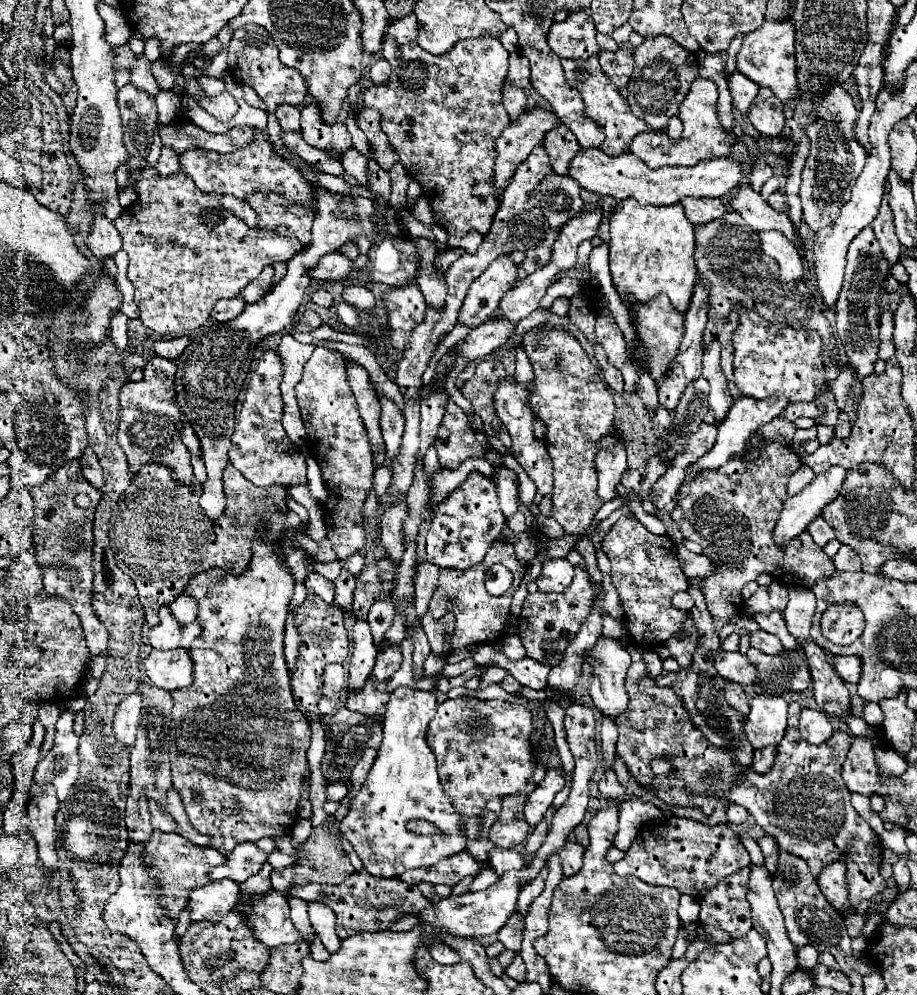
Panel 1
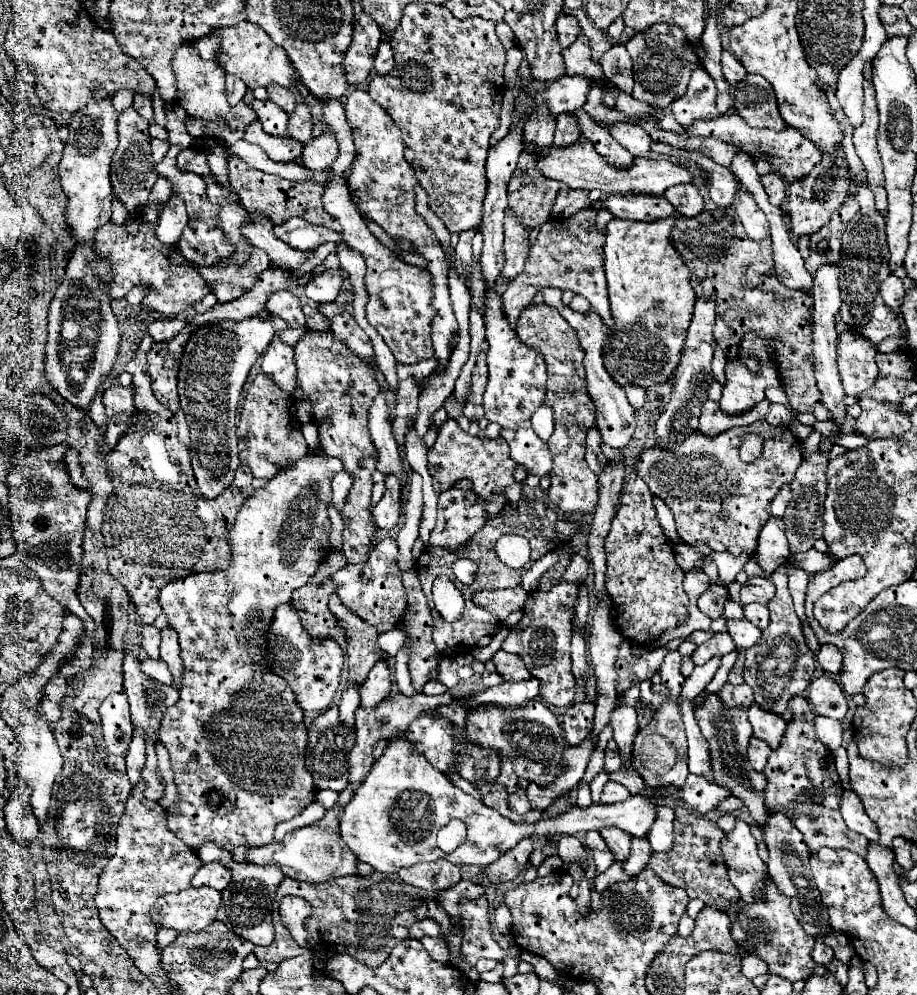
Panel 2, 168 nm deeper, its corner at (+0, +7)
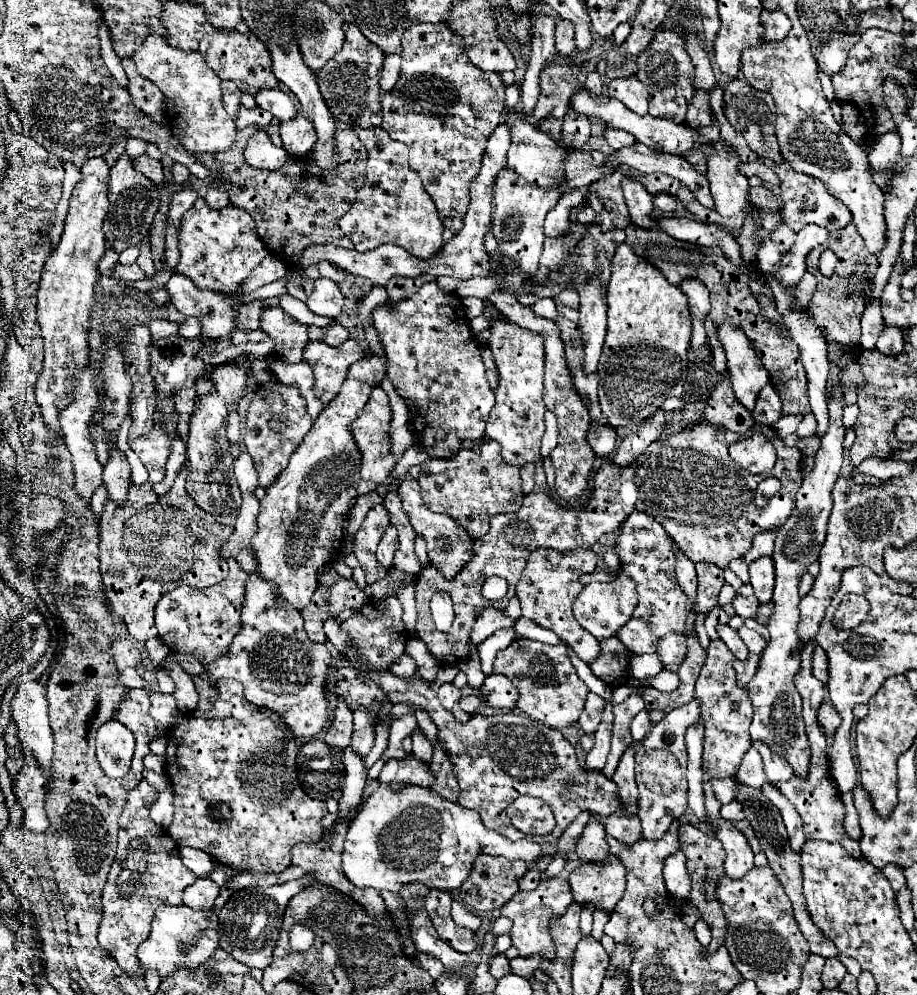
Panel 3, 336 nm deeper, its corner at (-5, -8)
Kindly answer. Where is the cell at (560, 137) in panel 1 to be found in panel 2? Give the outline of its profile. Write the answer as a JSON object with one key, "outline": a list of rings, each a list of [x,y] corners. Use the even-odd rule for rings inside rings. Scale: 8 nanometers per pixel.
{"outline":[[[571,112],[559,116],[557,118],[557,130],[555,130],[555,142],[553,142],[553,146],[555,148],[565,148],[565,144],[573,144],[573,140],[577,136],[581,136],[581,134],[577,130],[575,116]]]}

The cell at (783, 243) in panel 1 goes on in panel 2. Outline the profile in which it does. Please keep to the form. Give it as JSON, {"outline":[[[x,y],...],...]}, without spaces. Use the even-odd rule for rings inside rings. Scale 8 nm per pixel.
{"outline":[[[745,188],[739,190],[739,200],[735,202],[735,210],[737,210],[739,220],[743,222],[745,232],[751,240],[761,242],[769,236],[769,222],[767,222],[763,210],[755,204],[753,196]]]}

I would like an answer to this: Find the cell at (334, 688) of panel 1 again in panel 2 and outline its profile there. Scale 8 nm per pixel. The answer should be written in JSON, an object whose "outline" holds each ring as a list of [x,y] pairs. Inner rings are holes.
{"outline":[[[283,604],[275,610],[275,620],[269,632],[269,656],[267,656],[269,668],[283,676],[287,684],[293,688],[297,696],[297,704],[303,710],[319,712],[329,708],[333,696],[339,690],[341,684],[341,672],[345,666],[345,654],[343,648],[333,640],[327,638],[323,642],[309,642],[307,632],[303,630],[299,616],[291,604]]]}

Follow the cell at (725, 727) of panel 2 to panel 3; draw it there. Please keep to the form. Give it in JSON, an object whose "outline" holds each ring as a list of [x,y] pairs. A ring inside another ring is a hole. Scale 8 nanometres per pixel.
{"outline":[[[740,783],[738,785],[738,797],[740,797],[740,803],[744,807],[744,815],[746,819],[750,821],[750,825],[754,827],[754,833],[762,845],[762,851],[766,853],[768,857],[768,865],[770,869],[776,873],[776,877],[780,879],[786,895],[790,897],[792,905],[794,905],[794,919],[802,931],[802,935],[806,937],[808,945],[810,945],[810,951],[816,953],[816,955],[822,955],[822,957],[836,957],[838,955],[838,949],[834,947],[834,943],[830,943],[830,939],[826,939],[826,935],[822,931],[818,931],[818,927],[814,927],[814,923],[810,921],[808,917],[808,911],[806,911],[806,899],[802,895],[802,867],[800,867],[800,855],[794,853],[790,849],[790,841],[788,841],[788,835],[786,835],[786,827],[782,823],[782,817],[778,813],[778,809],[768,803],[768,799],[762,795],[760,789],[752,789],[752,787],[744,787]]]}

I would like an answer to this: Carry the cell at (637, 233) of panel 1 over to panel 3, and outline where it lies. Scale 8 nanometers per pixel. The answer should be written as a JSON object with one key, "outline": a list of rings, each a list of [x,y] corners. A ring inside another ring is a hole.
{"outline":[[[626,243],[618,245],[610,271],[606,343],[598,363],[598,401],[608,425],[618,429],[646,421],[668,397],[682,397],[692,319],[686,295],[666,283],[666,277],[634,255]]]}

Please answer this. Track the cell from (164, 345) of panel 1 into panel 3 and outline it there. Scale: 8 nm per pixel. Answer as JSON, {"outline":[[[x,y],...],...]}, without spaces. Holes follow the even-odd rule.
{"outline":[[[154,319],[148,327],[150,327],[150,333],[152,333],[152,341],[158,341],[158,339],[164,339],[164,337],[170,337],[170,335],[176,335],[176,331],[178,331],[178,325],[176,323],[170,323],[166,319]]]}

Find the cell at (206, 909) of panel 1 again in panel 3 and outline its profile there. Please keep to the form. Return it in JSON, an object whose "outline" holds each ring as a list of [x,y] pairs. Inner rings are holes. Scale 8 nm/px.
{"outline":[[[160,905],[156,909],[152,931],[148,939],[138,947],[138,961],[144,971],[156,971],[160,979],[174,975],[174,971],[186,967],[196,969],[214,955],[218,949],[218,917],[214,911],[194,911],[186,905]]]}

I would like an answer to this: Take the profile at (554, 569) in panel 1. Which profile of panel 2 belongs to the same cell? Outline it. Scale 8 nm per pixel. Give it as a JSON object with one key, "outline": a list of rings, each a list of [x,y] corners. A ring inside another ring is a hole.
{"outline":[[[573,554],[573,558],[569,560],[569,566],[565,568],[565,572],[561,576],[561,582],[579,584],[579,582],[583,582],[587,578],[587,574],[589,574],[589,562],[583,556]]]}

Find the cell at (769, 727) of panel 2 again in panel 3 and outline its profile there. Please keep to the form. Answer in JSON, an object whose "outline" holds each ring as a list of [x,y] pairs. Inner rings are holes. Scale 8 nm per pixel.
{"outline":[[[754,743],[754,747],[758,749],[758,753],[762,755],[762,761],[764,761],[764,773],[768,777],[768,781],[774,785],[774,783],[780,783],[780,781],[788,781],[794,773],[792,773],[792,767],[786,763],[784,757],[772,753],[764,743]]]}

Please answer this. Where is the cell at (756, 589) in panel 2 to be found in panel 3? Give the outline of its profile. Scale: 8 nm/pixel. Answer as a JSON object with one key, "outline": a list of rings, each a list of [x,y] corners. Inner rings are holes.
{"outline":[[[748,583],[748,585],[742,585],[742,587],[736,591],[736,597],[734,597],[734,601],[732,601],[732,607],[734,607],[736,615],[740,615],[740,617],[744,617],[744,619],[756,615],[756,609],[760,607],[760,603],[758,603],[758,599],[754,597],[754,591],[752,591],[750,583]]]}

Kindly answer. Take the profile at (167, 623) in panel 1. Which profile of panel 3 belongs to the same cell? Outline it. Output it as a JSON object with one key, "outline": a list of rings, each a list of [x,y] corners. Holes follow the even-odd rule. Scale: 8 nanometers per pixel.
{"outline":[[[156,669],[156,679],[158,679],[158,689],[162,693],[174,693],[174,681],[166,673],[162,673],[160,669]]]}

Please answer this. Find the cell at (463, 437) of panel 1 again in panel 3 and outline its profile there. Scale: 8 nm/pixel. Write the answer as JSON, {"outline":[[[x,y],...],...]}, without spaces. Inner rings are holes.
{"outline":[[[492,439],[482,448],[481,454],[476,454],[472,449],[460,449],[452,459],[428,459],[422,463],[418,483],[426,507],[434,513],[450,515],[474,539],[486,535],[488,523],[494,515],[518,511],[524,497],[518,467],[502,459],[498,443]]]}

